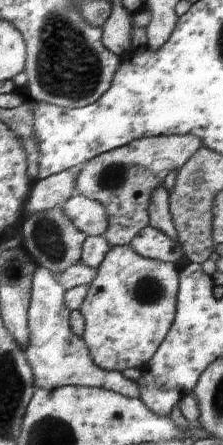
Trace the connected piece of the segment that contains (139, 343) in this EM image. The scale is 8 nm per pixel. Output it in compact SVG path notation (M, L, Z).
M130 245L109 248L79 308L86 321L83 339L95 364L122 373L127 368L142 369L149 363L165 339L177 311L179 269L180 265L171 262L141 257Z

